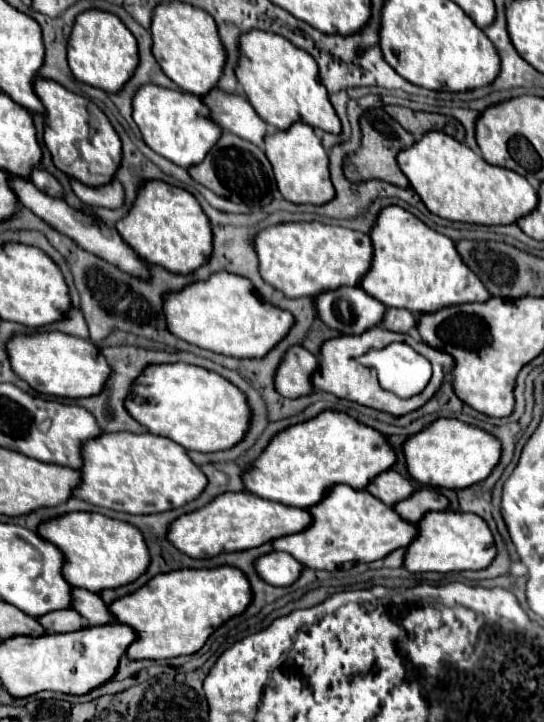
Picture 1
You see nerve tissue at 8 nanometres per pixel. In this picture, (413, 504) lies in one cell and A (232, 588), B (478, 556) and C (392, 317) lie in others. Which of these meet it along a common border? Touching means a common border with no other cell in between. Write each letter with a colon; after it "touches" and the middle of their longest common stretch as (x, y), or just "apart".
A: apart
B: touches (431, 511)
C: apart

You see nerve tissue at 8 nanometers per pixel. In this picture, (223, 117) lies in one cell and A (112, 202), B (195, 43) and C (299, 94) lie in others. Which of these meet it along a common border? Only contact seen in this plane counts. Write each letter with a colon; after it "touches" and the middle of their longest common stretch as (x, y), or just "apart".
A: apart
B: touches (209, 92)
C: touches (254, 109)

